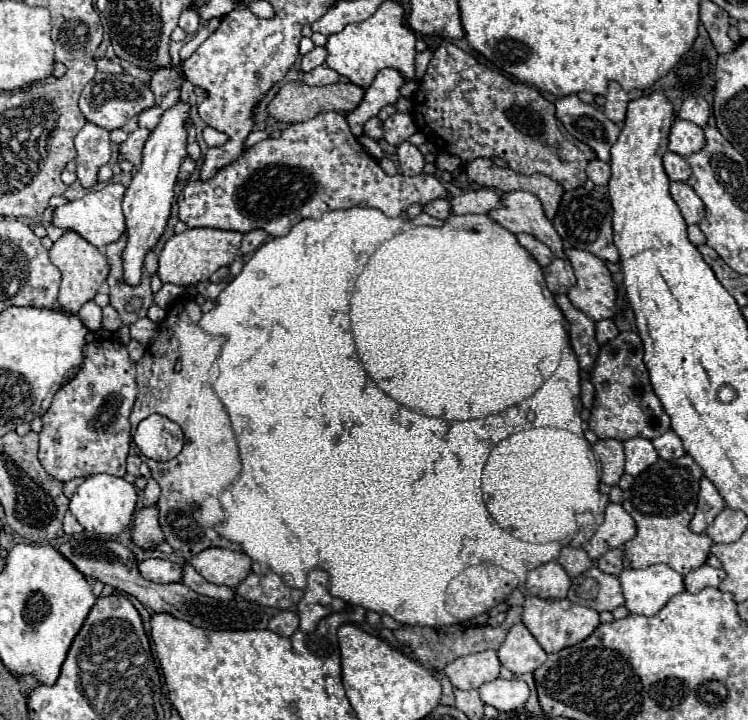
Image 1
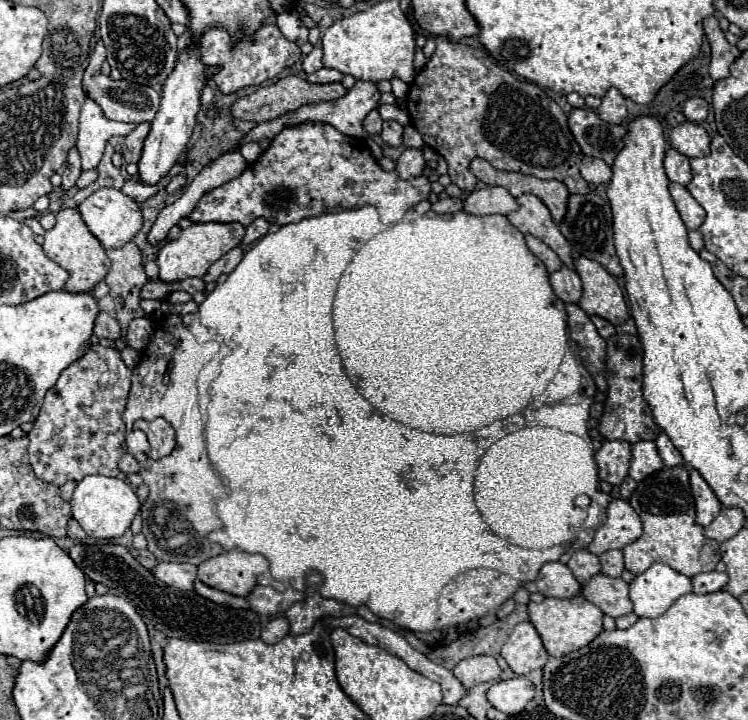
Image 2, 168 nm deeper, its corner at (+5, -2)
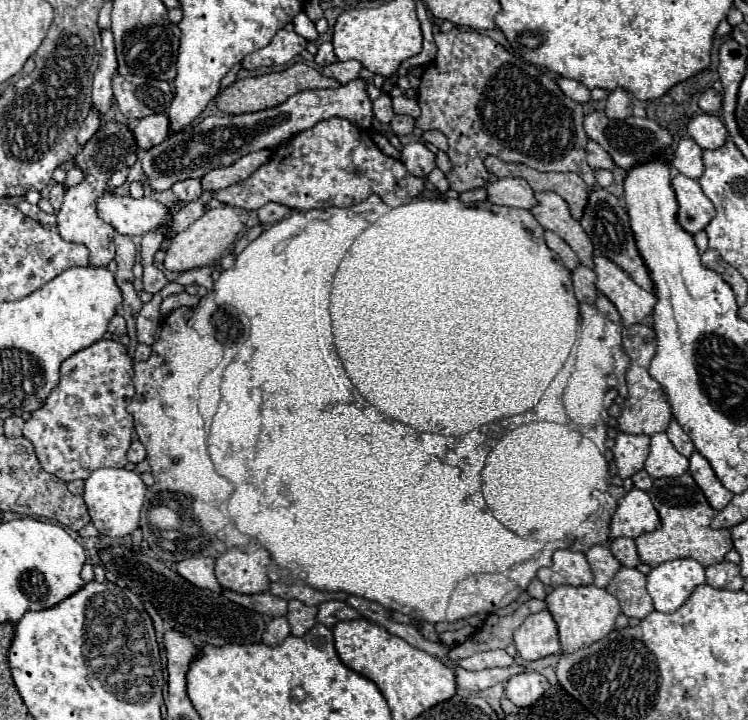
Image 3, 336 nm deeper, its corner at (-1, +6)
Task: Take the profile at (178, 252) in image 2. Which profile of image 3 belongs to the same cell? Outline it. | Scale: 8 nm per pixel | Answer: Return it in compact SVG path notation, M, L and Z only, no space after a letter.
M222 207L222 209L210 209L206 211L198 221L194 221L186 231L178 233L170 245L170 249L166 251L166 259L164 259L164 267L168 271L190 271L190 269L198 269L198 267L212 267L216 265L216 261L234 245L234 241L238 239L240 231L244 231L248 221L248 211L236 207Z

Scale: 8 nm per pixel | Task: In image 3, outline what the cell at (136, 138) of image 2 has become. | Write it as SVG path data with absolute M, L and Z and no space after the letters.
M164 113L142 117L142 119L136 123L136 127L134 127L136 145L138 145L142 151L148 151L150 147L162 143L168 135L170 135L168 117L166 117Z

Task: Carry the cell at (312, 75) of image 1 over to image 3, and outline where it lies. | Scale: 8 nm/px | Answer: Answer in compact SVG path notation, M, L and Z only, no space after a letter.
M336 61L336 63L332 63L332 65L326 65L324 69L322 69L322 75L326 75L326 77L334 77L334 79L338 79L342 85L346 85L346 83L350 83L350 81L354 81L356 77L358 77L358 71L362 69L362 65L358 63L358 61Z

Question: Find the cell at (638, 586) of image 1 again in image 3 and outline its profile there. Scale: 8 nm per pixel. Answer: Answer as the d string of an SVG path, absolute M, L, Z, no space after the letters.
M694 559L664 561L648 573L648 595L654 601L654 609L660 613L674 613L692 591L706 583L704 567Z

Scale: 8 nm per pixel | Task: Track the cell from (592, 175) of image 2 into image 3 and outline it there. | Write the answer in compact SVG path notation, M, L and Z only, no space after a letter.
M588 141L586 153L588 153L586 161L588 161L588 165L590 165L594 171L598 171L598 169L608 169L608 171L612 171L612 169L616 167L614 161L612 161L612 157L610 157L596 141Z

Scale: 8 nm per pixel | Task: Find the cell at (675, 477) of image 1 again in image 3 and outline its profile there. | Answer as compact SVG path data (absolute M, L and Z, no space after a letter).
M686 471L680 477L664 477L664 479L654 479L652 489L648 491L648 497L652 499L658 515L660 515L660 527L652 533L644 533L636 539L636 549L638 557L642 563L656 567L664 561L670 559L696 559L704 567L720 563L724 555L732 549L732 539L728 529L718 529L714 531L710 527L716 511L708 505L704 493L692 479L692 475Z

